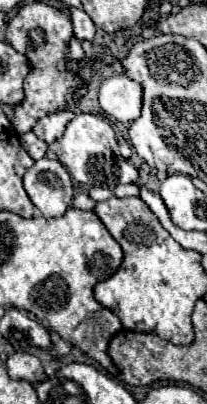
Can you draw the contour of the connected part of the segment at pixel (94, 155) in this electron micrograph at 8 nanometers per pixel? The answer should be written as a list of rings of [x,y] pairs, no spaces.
[[[81,113],[75,119],[67,123],[67,129],[61,139],[57,139],[51,149],[55,151],[57,159],[67,167],[71,179],[75,179],[81,185],[101,185],[115,189],[121,183],[135,183],[137,181],[137,169],[121,157],[115,131],[109,123],[105,123],[99,115]]]

